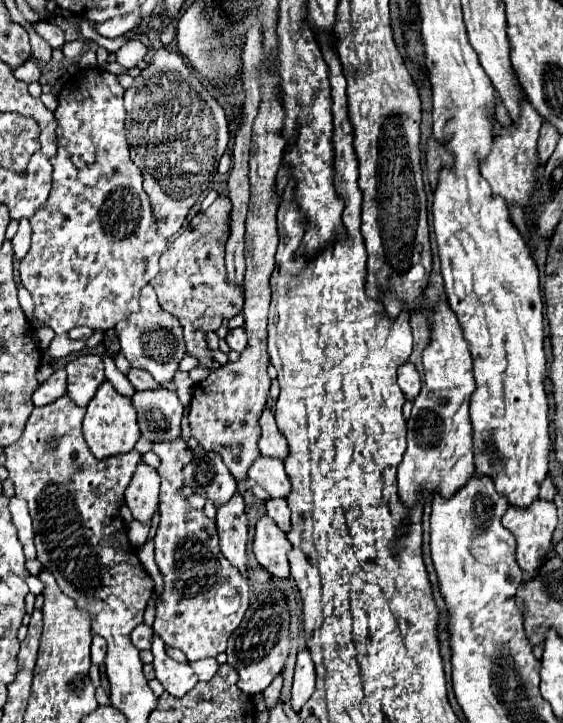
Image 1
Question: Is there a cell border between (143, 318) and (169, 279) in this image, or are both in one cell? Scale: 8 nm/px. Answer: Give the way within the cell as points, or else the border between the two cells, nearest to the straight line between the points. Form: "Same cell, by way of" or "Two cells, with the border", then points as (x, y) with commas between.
Two cells, with the border (150, 284), (154, 288), (158, 301), (164, 308), (164, 311), (180, 320), (184, 330), (187, 354)

